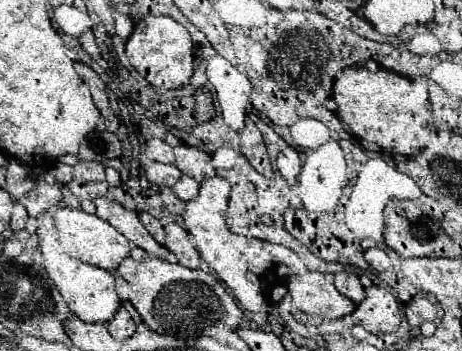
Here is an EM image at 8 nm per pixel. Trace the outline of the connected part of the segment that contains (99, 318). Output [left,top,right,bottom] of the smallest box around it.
[36,212,120,322]

